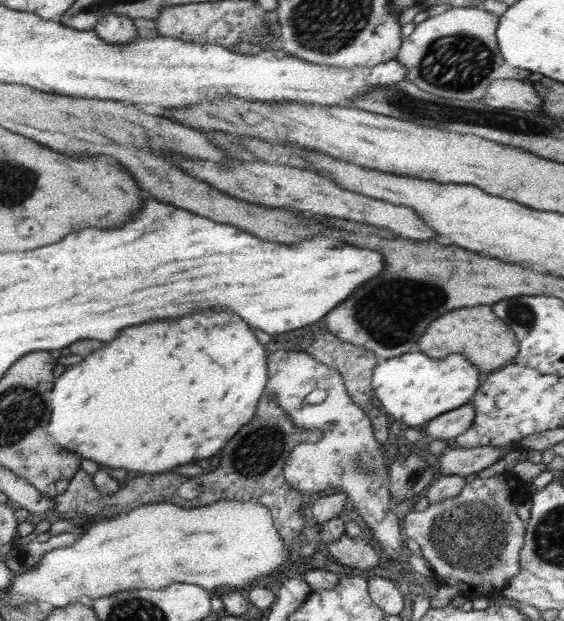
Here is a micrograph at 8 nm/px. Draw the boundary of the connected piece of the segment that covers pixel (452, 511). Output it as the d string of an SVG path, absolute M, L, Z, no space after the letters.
M502 471L495 474L495 476L490 476L490 478L471 477L470 482L464 486L464 490L456 496L446 498L446 500L440 503L434 503L428 506L424 512L415 512L414 510L408 513L404 520L402 520L402 532L405 538L410 537L420 545L421 555L431 564L434 577L440 581L440 584L456 586L460 590L461 595L466 597L469 597L471 592L480 592L483 596L494 595L508 587L510 580L514 579L520 570L519 554L525 539L525 522L519 518L517 508L529 497L526 484L514 477L511 473Z

